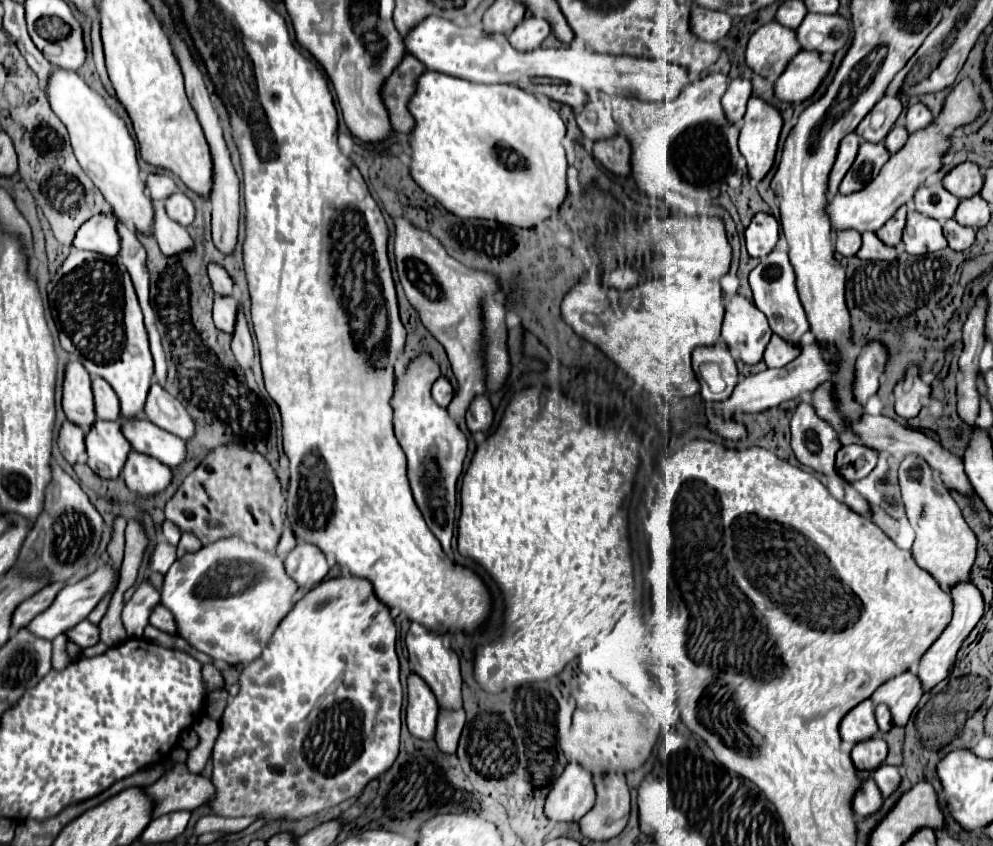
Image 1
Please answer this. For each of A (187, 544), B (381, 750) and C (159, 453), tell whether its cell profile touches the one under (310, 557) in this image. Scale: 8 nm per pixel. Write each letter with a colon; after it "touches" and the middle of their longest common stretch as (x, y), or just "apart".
A: apart
B: touches (314, 586)
C: apart

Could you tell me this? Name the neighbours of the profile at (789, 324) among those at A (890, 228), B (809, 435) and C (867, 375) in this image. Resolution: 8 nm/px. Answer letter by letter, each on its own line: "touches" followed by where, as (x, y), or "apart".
A: apart
B: apart
C: apart

